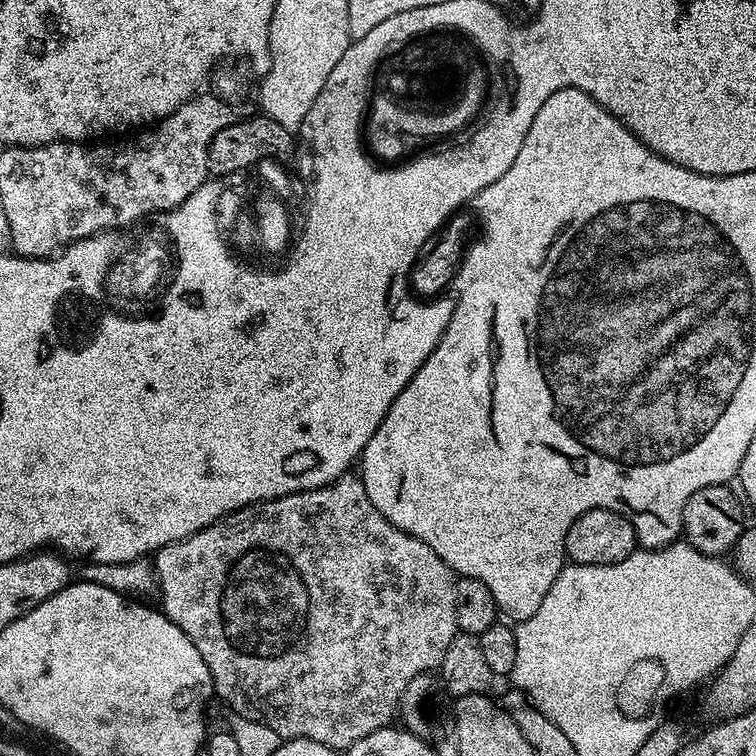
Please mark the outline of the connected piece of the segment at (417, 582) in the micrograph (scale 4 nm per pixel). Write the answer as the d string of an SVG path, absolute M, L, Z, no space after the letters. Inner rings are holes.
M356 474L339 476L333 484L327 484L321 488L306 490L305 492L291 492L273 500L259 500L257 504L248 504L244 508L239 508L236 512L230 512L202 530L198 530L178 542L170 542L166 546L162 546L154 553L154 567L162 611L164 615L170 618L170 622L174 622L174 626L178 626L178 630L182 630L182 634L186 634L186 638L190 638L190 642L194 642L194 646L198 646L198 654L202 654L202 662L206 662L206 666L212 675L212 691L218 697L218 700L220 696L221 702L229 704L235 715L254 722L262 722L262 726L270 726L270 730L274 730L274 734L278 734L281 741L309 740L310 742L322 742L322 746L330 746L337 750L347 750L354 742L366 738L366 734L374 734L380 728L389 727L397 715L400 699L406 690L406 685L413 678L418 678L418 674L439 669L440 664L446 658L446 650L450 650L450 642L454 642L454 638L460 632L458 610L454 610L454 594L456 593L456 581L458 579L456 573L452 571L450 566L446 566L446 562L442 562L442 558L438 558L438 554L434 554L434 550L430 550L430 546L426 546L426 542L398 530L398 526L390 523L377 510L374 502L370 502L363 479Z

